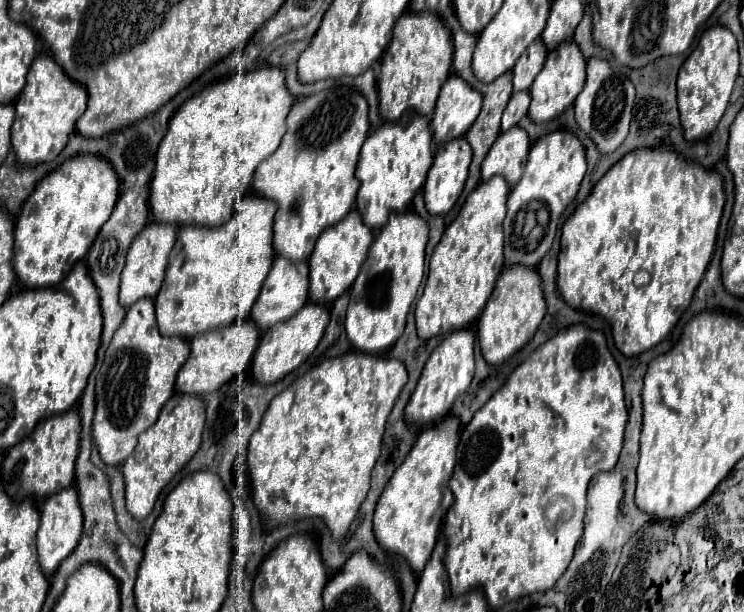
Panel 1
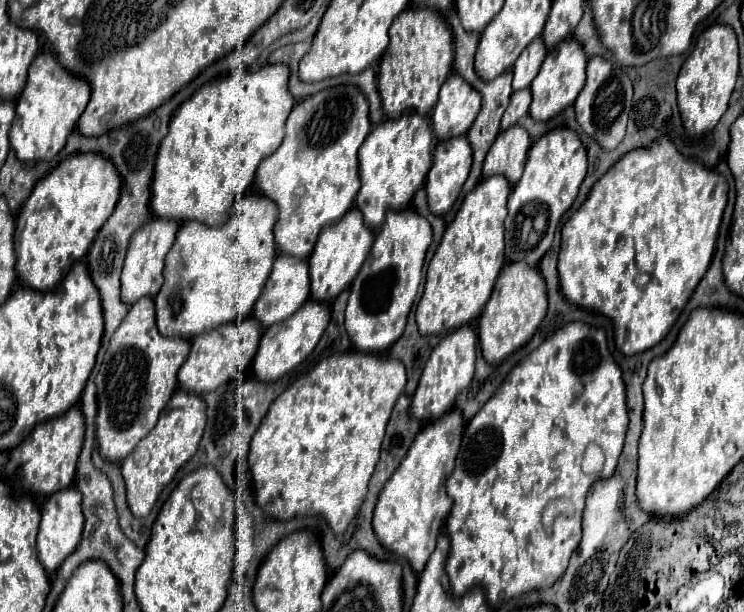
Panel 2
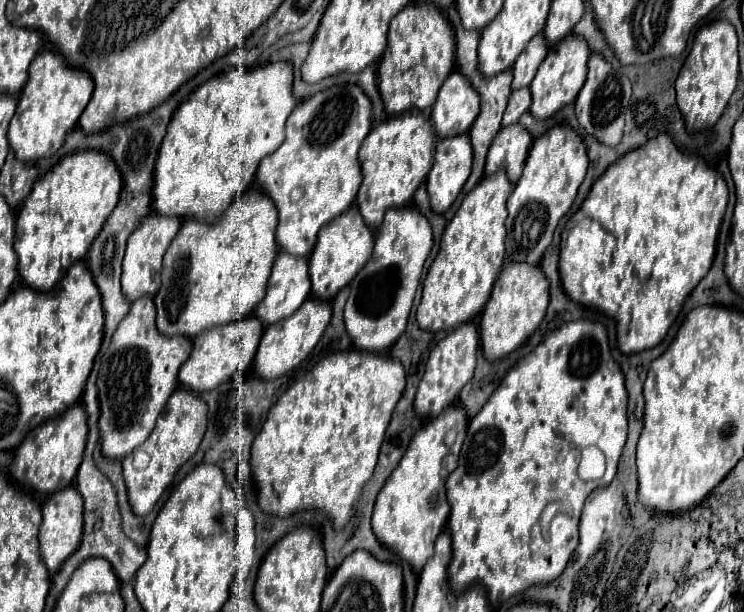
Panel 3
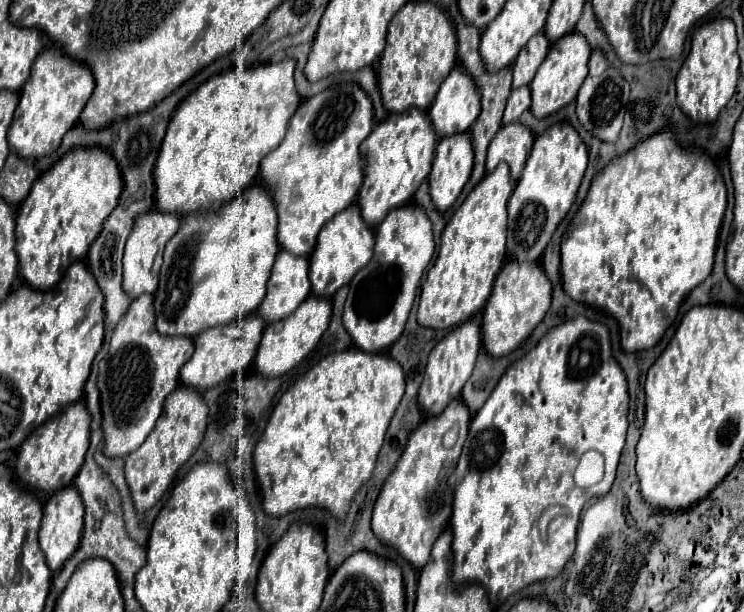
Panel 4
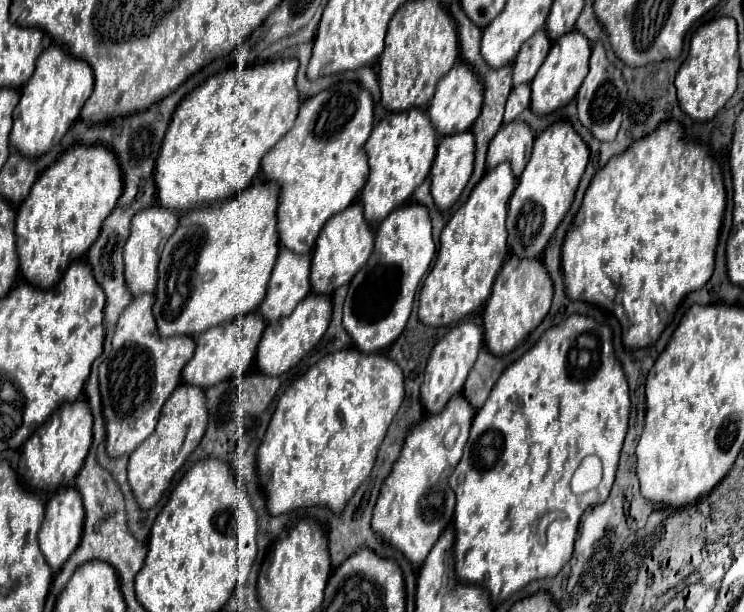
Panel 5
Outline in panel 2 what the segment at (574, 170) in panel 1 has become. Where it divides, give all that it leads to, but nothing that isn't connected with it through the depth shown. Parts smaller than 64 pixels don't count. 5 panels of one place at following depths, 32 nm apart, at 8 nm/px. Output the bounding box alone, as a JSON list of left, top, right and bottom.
[506,128,586,266]

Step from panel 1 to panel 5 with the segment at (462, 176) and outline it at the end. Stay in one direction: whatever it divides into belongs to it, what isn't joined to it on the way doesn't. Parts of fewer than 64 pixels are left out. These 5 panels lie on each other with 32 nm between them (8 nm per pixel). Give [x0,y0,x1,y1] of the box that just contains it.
[430,130,476,210]

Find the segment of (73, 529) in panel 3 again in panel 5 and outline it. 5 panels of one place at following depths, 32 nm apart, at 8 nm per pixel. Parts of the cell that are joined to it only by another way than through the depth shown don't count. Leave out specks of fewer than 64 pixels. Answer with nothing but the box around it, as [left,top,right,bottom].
[38,486,84,572]

